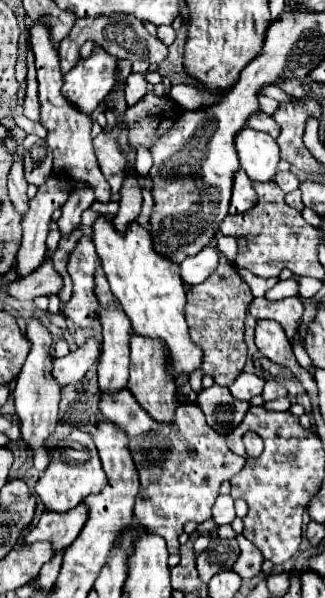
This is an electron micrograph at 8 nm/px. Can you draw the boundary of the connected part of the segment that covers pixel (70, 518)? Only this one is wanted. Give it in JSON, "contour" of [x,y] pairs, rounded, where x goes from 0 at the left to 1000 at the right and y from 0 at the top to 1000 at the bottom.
{"contour":[[[252,841],[215,855],[197,855],[197,858],[135,855],[117,878],[86,881],[86,888],[74,891],[62,908],[92,911],[111,905],[148,905],[148,908],[160,908],[166,925],[185,925],[246,891],[246,885],[265,871],[258,861],[265,861],[265,848]]]}

